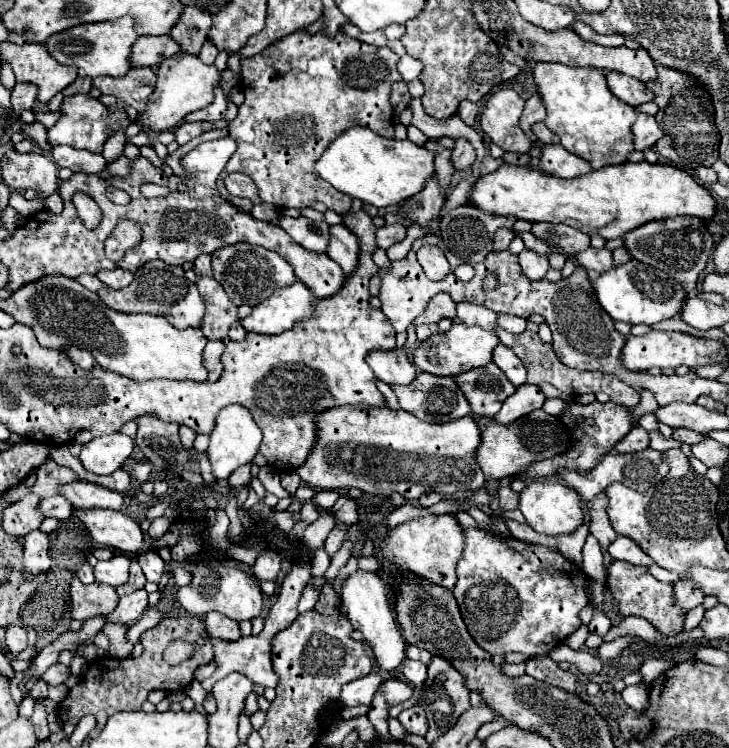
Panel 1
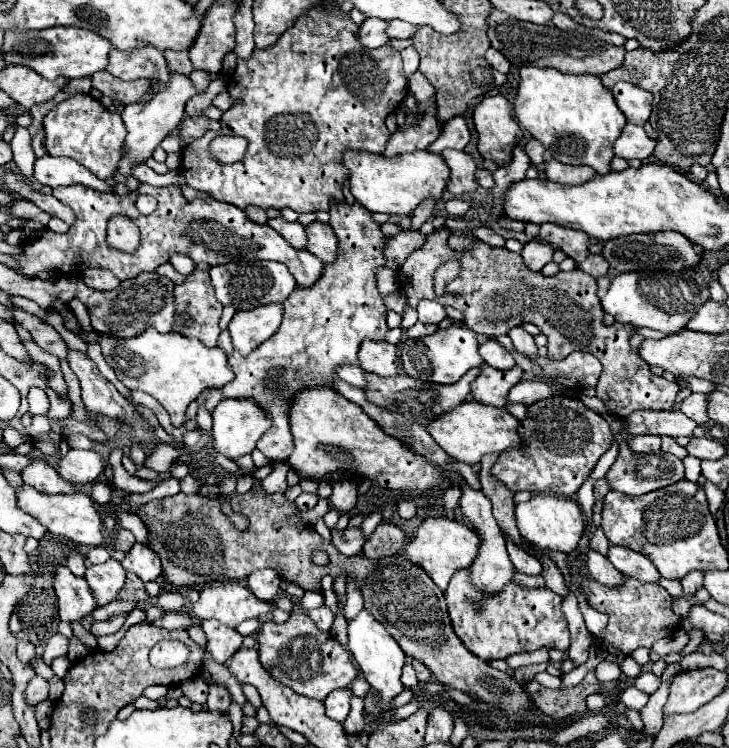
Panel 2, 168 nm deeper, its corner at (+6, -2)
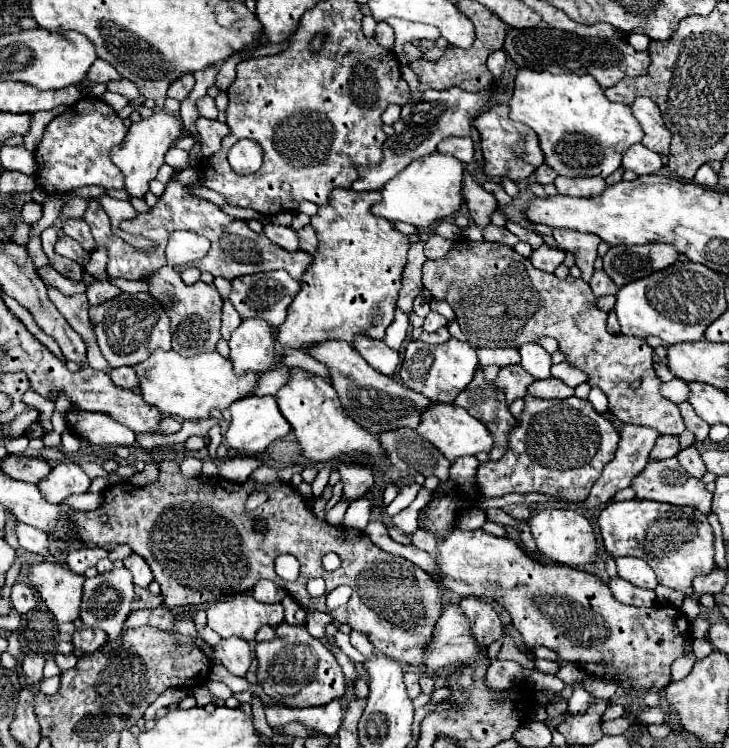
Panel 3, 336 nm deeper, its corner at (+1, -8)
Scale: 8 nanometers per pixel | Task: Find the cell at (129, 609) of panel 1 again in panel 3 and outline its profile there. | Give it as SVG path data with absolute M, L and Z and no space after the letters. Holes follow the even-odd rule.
M79 628L73 634L73 644L77 648L81 648L83 652L95 652L105 642L107 642L107 634L103 634L103 630L99 630L99 628Z

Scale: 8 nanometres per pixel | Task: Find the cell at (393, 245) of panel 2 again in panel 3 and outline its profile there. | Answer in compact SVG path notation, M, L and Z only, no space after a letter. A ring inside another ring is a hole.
M431 234L429 240L427 240L425 254L427 254L427 258L437 260L437 258L443 258L449 252L451 246L453 246L453 240L445 240L445 238L437 236L437 234Z

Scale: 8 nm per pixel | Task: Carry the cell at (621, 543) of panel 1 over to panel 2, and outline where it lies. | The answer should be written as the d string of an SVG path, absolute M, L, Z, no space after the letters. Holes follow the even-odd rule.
M610 546L608 550L608 560L618 568L624 576L636 578L640 582L658 582L660 574L654 568L654 564L640 552L634 552L630 548L622 546Z

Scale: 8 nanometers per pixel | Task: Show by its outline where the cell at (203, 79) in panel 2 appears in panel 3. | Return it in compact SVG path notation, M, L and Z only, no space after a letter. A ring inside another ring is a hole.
M203 96L197 100L197 110L203 118L211 118L215 120L217 118L217 108L215 108L215 100L211 96Z

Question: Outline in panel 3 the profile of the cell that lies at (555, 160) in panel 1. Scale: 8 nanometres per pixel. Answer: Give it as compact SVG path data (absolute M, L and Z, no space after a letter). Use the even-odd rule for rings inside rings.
M557 176L555 178L555 188L559 194L567 196L595 196L605 190L605 180L599 176L593 178L567 178L567 176Z

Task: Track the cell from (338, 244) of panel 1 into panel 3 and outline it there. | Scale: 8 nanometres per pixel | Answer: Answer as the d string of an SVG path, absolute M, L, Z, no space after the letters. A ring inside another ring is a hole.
M305 226L297 234L299 234L299 246L301 246L301 250L309 252L309 254L315 254L315 250L319 248L319 238L317 238L315 228L313 226Z

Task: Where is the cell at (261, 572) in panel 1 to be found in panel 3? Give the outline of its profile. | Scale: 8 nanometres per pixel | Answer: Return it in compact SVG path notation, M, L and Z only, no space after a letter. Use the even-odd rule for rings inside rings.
M259 580L253 588L253 596L259 600L259 602L267 602L267 604L275 604L275 602L281 602L283 596L287 592L283 588L279 588L275 582L271 580Z

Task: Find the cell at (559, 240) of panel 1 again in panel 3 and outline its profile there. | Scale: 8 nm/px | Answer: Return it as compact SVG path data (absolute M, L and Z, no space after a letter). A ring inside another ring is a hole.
M553 230L553 238L557 242L559 250L571 252L577 260L577 266L581 268L581 278L589 282L593 274L593 262L597 258L597 246L599 246L599 236L595 234L583 234L575 230Z

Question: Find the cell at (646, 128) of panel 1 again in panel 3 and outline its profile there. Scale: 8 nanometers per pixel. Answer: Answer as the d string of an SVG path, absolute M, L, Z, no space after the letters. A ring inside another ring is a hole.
M641 142L633 144L625 154L623 154L623 168L633 170L637 174L653 174L661 170L663 162L661 156L649 148L645 148Z

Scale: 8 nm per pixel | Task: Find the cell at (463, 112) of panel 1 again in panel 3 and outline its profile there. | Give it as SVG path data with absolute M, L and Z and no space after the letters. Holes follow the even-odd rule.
M445 138L439 146L437 152L441 154L451 154L455 156L459 162L469 164L473 160L473 140L467 138Z

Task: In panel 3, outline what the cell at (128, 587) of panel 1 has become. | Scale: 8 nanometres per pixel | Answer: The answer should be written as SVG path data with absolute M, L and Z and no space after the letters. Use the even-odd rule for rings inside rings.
M135 586L135 598L133 598L133 602L131 602L133 610L139 610L139 608L157 608L161 602L163 602L161 596L151 594L147 588Z

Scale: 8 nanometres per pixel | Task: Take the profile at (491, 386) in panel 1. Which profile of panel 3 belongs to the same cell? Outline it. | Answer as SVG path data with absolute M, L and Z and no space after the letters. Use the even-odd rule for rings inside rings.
M505 366L499 370L499 376L495 380L495 384L499 386L499 390L505 392L507 398L507 406L511 406L517 398L525 398L527 396L527 388L529 384L535 382L535 378L531 374L527 374L523 370L523 366Z

